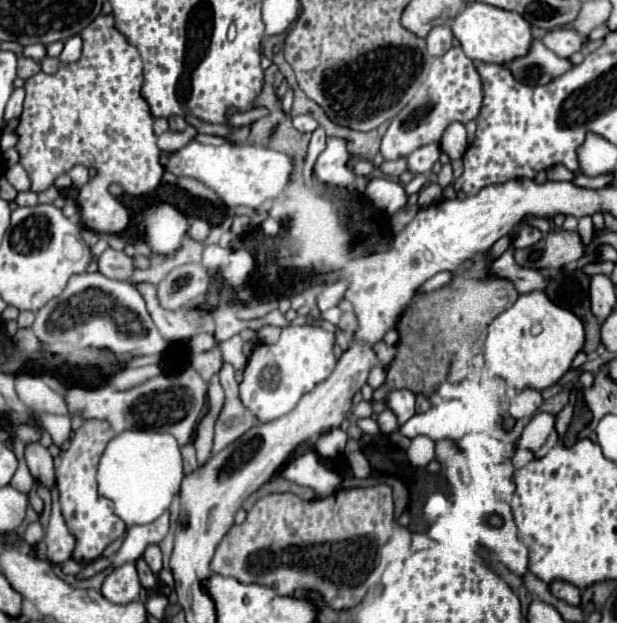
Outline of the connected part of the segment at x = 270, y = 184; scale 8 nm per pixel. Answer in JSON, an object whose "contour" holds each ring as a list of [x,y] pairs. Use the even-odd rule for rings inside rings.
{"contour":[[[189,142],[181,150],[169,156],[167,170],[175,176],[191,176],[201,180],[205,186],[213,188],[217,196],[227,206],[249,206],[259,208],[265,200],[277,198],[291,182],[295,160],[289,154],[257,146],[257,144],[223,144],[207,146],[199,142]]]}

